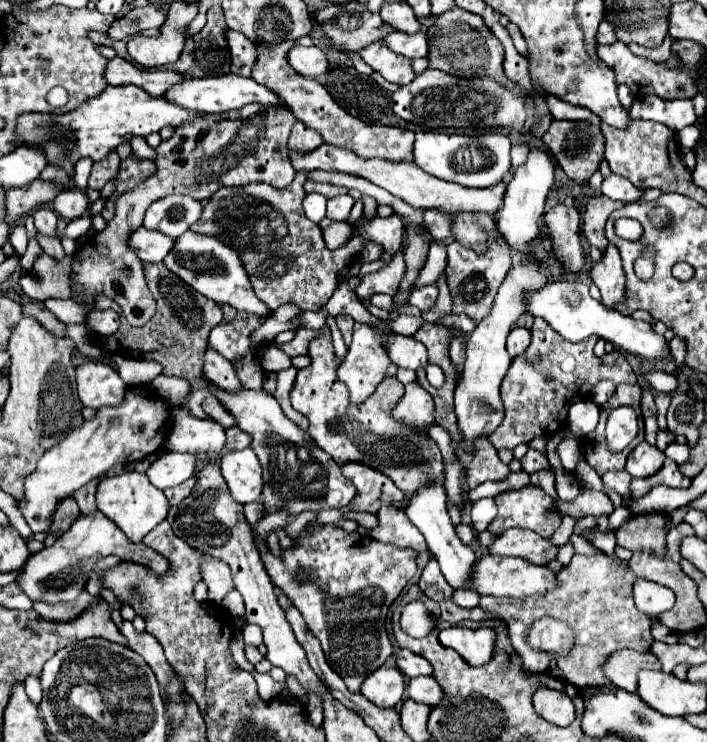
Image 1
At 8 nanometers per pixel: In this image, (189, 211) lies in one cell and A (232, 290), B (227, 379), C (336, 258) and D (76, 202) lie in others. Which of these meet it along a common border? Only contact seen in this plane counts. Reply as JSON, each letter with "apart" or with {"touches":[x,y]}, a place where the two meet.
{"A":{"touches":[182,234]},"B":"apart","C":{"touches":[199,218]},"D":"apart"}

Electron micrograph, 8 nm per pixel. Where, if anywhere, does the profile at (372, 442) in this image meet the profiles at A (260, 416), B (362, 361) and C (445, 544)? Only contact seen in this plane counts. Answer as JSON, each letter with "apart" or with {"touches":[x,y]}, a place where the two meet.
{"A":{"touches":[322,449]},"B":{"touches":[348,387]},"C":{"touches":[425,486]}}

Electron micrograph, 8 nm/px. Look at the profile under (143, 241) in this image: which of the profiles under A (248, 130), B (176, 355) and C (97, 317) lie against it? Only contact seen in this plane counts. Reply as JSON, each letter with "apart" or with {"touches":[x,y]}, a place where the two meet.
{"A":{"touches":[129,245]},"B":{"touches":[152,262]},"C":"apart"}

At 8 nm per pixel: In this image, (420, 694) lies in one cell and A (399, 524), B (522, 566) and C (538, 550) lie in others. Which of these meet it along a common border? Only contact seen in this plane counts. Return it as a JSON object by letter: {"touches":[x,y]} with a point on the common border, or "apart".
{"A":"apart","B":"apart","C":"apart"}

